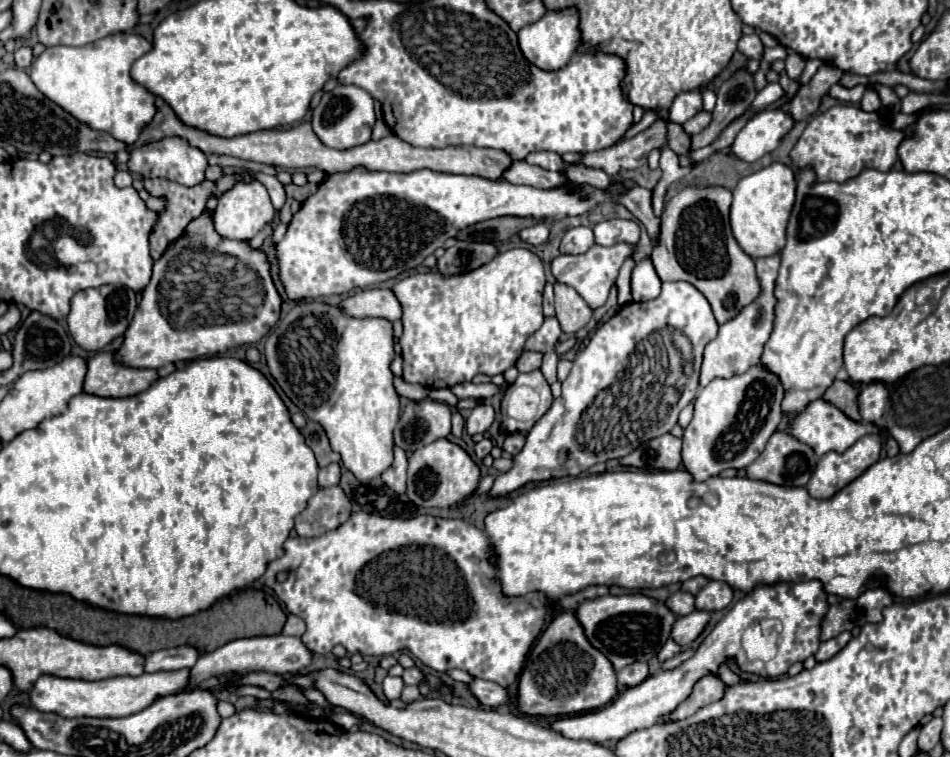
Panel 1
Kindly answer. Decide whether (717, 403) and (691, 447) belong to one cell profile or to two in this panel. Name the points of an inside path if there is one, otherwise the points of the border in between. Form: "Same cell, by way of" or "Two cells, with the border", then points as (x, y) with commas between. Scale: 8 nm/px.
Same cell, by way of (708, 430)

